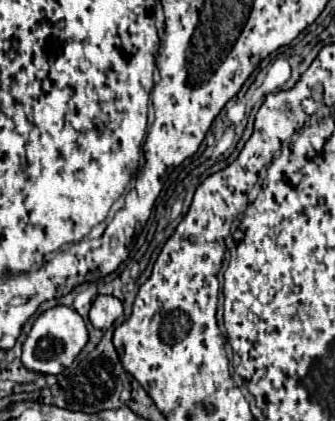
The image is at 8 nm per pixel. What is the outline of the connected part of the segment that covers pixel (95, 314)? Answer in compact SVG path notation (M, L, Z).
M98 296L90 308L90 322L98 330L108 330L124 314L122 302L114 296Z

